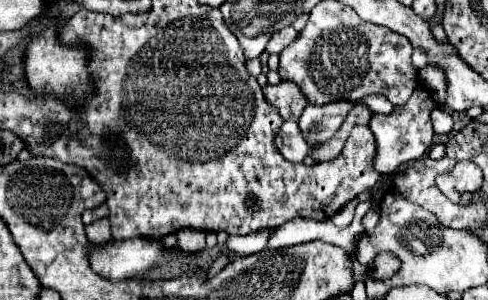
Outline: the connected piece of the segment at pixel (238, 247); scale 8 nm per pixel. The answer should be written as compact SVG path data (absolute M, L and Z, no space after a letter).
M269 229L265 231L257 231L257 233L251 233L251 235L229 235L227 237L227 249L239 257L247 257L247 255L253 255L257 251L263 251L265 245L267 245L267 239L269 239Z

